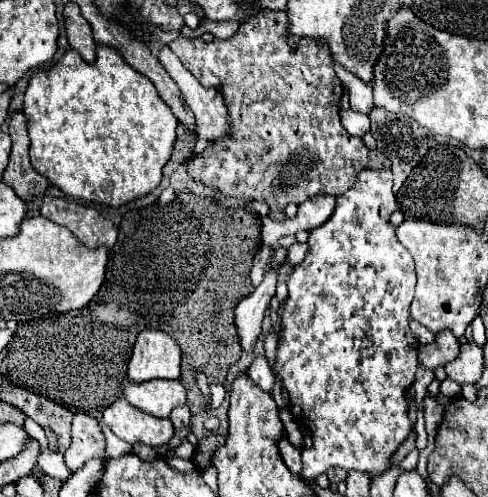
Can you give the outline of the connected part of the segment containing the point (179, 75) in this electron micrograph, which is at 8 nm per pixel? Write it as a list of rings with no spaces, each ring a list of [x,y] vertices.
[[[164,46],[164,48],[160,50],[158,60],[160,60],[160,64],[166,68],[166,72],[170,74],[170,78],[178,84],[178,88],[180,88],[180,92],[182,92],[186,104],[190,106],[190,110],[192,110],[194,116],[196,116],[198,142],[196,142],[196,148],[194,148],[194,150],[202,152],[202,150],[208,146],[210,140],[216,140],[216,138],[220,138],[220,136],[226,136],[228,130],[230,130],[230,126],[228,126],[228,114],[226,114],[226,106],[224,106],[224,102],[222,102],[222,96],[220,96],[218,90],[214,90],[214,88],[204,88],[204,86],[184,68],[184,64],[172,54],[172,50],[170,50],[168,46]]]

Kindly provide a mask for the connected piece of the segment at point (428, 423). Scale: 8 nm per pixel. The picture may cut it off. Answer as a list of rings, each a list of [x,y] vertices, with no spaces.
[[[426,394],[423,399],[424,405],[424,420],[425,428],[428,435],[427,447],[419,452],[419,460],[416,470],[426,480],[427,473],[427,459],[435,448],[435,437],[439,424],[441,423],[444,414],[444,406],[437,402],[436,396]]]

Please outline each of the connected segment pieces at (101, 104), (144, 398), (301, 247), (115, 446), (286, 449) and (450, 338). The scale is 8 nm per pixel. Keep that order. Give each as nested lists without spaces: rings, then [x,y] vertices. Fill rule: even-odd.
[[[68,2],[64,6],[62,16],[66,24],[68,44],[74,50],[68,50],[50,70],[34,74],[24,94],[24,116],[30,134],[32,168],[40,176],[48,178],[52,186],[60,188],[72,198],[118,208],[140,196],[146,196],[160,184],[162,168],[170,160],[176,140],[178,120],[174,118],[170,106],[162,102],[154,84],[150,84],[146,76],[134,70],[118,50],[94,44],[90,36],[90,24],[80,14],[80,8],[74,2]]]
[[[152,380],[142,384],[128,384],[124,398],[146,414],[168,418],[174,406],[186,404],[186,390],[180,380]]]
[[[292,244],[290,248],[288,248],[288,252],[286,252],[286,260],[284,260],[284,264],[288,264],[290,268],[294,268],[294,266],[298,266],[302,260],[304,260],[304,256],[306,256],[306,250],[308,250],[308,246],[306,244]]]
[[[102,424],[102,432],[104,432],[106,440],[108,440],[108,446],[106,446],[108,458],[116,458],[116,456],[122,456],[122,454],[128,454],[130,452],[132,446],[128,442],[122,442],[120,438],[116,438],[104,424]]]
[[[280,438],[278,440],[278,450],[280,450],[280,456],[284,460],[284,464],[288,466],[288,470],[302,478],[302,460],[300,460],[300,450],[296,446],[292,446],[286,438]]]
[[[442,330],[436,334],[436,340],[432,344],[420,344],[418,346],[418,362],[422,368],[438,368],[446,362],[454,360],[458,356],[460,344],[450,330]]]

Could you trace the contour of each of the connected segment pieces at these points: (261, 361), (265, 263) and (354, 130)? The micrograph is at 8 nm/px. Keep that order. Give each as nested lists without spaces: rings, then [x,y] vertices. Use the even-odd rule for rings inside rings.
[[[258,356],[258,358],[250,364],[248,376],[250,376],[262,390],[266,390],[266,392],[272,392],[272,390],[274,390],[276,378],[274,378],[274,372],[272,372],[266,356]]]
[[[260,246],[260,250],[256,252],[256,256],[254,256],[254,264],[252,264],[252,284],[254,286],[258,286],[262,280],[264,280],[264,272],[270,268],[270,260],[272,260],[272,256],[274,256],[274,252],[272,252],[272,248],[270,246]]]
[[[346,110],[340,116],[342,116],[342,126],[346,128],[346,132],[350,136],[362,138],[364,134],[370,132],[370,118],[366,114],[360,114],[360,112],[354,112],[354,110]]]

